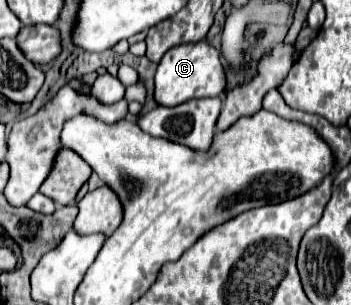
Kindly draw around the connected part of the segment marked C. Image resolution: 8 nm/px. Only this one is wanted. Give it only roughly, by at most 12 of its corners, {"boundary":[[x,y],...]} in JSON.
{"boundary":[[206,41],[170,49],[154,77],[158,105],[218,97],[226,83]]}

